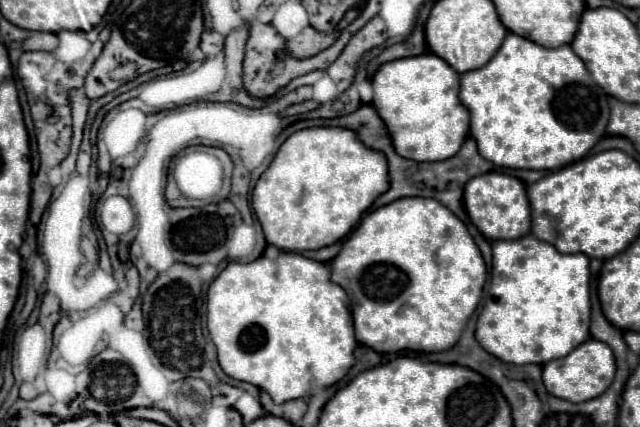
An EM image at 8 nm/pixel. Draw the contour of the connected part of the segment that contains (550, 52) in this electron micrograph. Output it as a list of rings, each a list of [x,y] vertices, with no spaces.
[[[513,32],[505,36],[497,54],[483,68],[461,74],[459,98],[471,112],[471,136],[477,140],[479,154],[503,168],[557,170],[577,162],[605,136],[609,120],[607,94],[591,78],[583,60],[569,44],[545,48]]]

